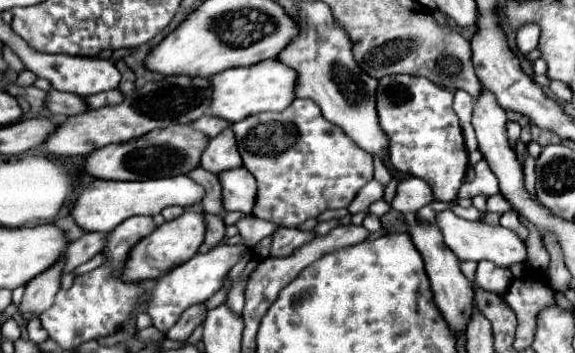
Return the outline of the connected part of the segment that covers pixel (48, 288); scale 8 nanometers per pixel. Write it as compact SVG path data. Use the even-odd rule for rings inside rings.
M64 258L50 268L50 272L46 274L38 274L38 278L34 278L34 282L26 284L26 292L24 298L18 306L18 312L30 312L34 316L40 316L44 310L48 310L54 302L56 292L60 290L60 276L62 276L62 266L64 266Z

